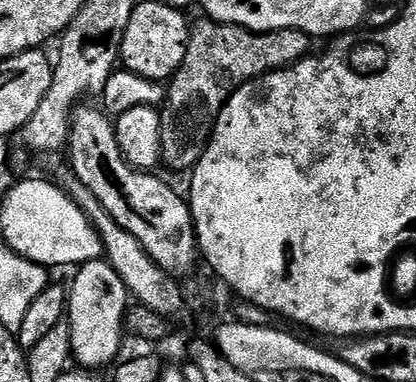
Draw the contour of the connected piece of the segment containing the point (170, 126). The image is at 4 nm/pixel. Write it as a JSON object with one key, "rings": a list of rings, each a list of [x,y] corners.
{"rings":[[[204,21],[192,27],[187,56],[167,90],[167,107],[173,115],[170,118],[168,115],[163,130],[163,162],[173,170],[189,172],[197,165],[221,110],[238,88],[270,70],[280,70],[286,64],[299,62],[310,53],[310,35],[301,30],[256,34],[242,26]]]}

